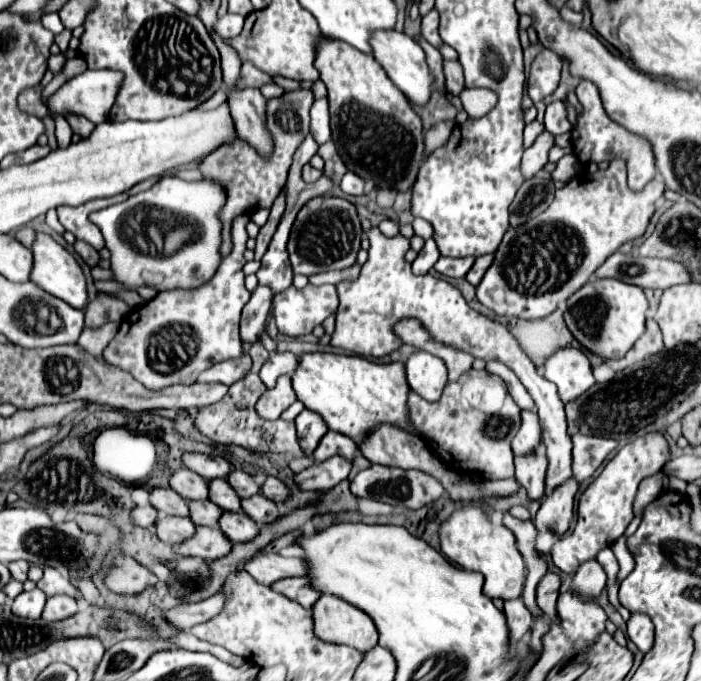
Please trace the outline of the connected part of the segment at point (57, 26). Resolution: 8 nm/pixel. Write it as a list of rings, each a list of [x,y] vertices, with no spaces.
[[[58,13],[43,15],[41,18],[41,24],[43,24],[47,30],[51,30],[53,34],[61,34],[61,32],[63,32],[63,24],[61,24]]]

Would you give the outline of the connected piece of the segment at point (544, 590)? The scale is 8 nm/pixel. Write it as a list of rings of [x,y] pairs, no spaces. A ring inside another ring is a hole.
[[[547,572],[537,584],[537,604],[551,618],[553,624],[559,624],[559,616],[557,616],[559,586],[561,586],[561,578],[555,572]]]

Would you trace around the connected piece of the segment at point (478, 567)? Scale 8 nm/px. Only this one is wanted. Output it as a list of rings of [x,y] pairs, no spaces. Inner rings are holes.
[[[473,504],[455,510],[447,522],[441,524],[441,550],[443,554],[465,570],[481,572],[485,576],[485,596],[513,600],[521,598],[525,584],[525,562],[515,546],[515,536],[505,526],[495,526],[489,522],[487,514]]]

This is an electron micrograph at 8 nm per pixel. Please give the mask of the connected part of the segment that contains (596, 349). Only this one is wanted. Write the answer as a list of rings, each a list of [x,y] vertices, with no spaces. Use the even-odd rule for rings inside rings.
[[[593,278],[567,300],[565,322],[581,346],[593,354],[603,358],[621,358],[645,332],[647,306],[647,298],[639,286],[615,278]]]

